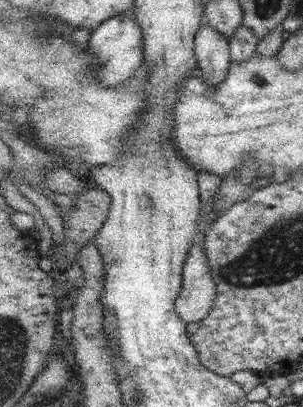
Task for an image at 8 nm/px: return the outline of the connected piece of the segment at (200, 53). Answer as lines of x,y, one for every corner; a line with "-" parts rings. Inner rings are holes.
210,24
204,25
197,34
197,57
207,81
214,86
222,84
233,63
229,36

